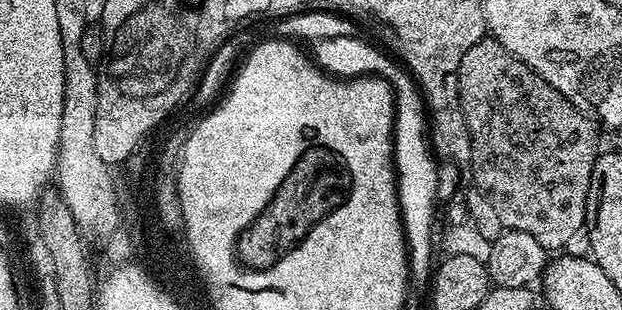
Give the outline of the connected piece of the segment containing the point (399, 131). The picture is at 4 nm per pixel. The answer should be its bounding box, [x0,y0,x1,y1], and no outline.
[309,35,439,281]

